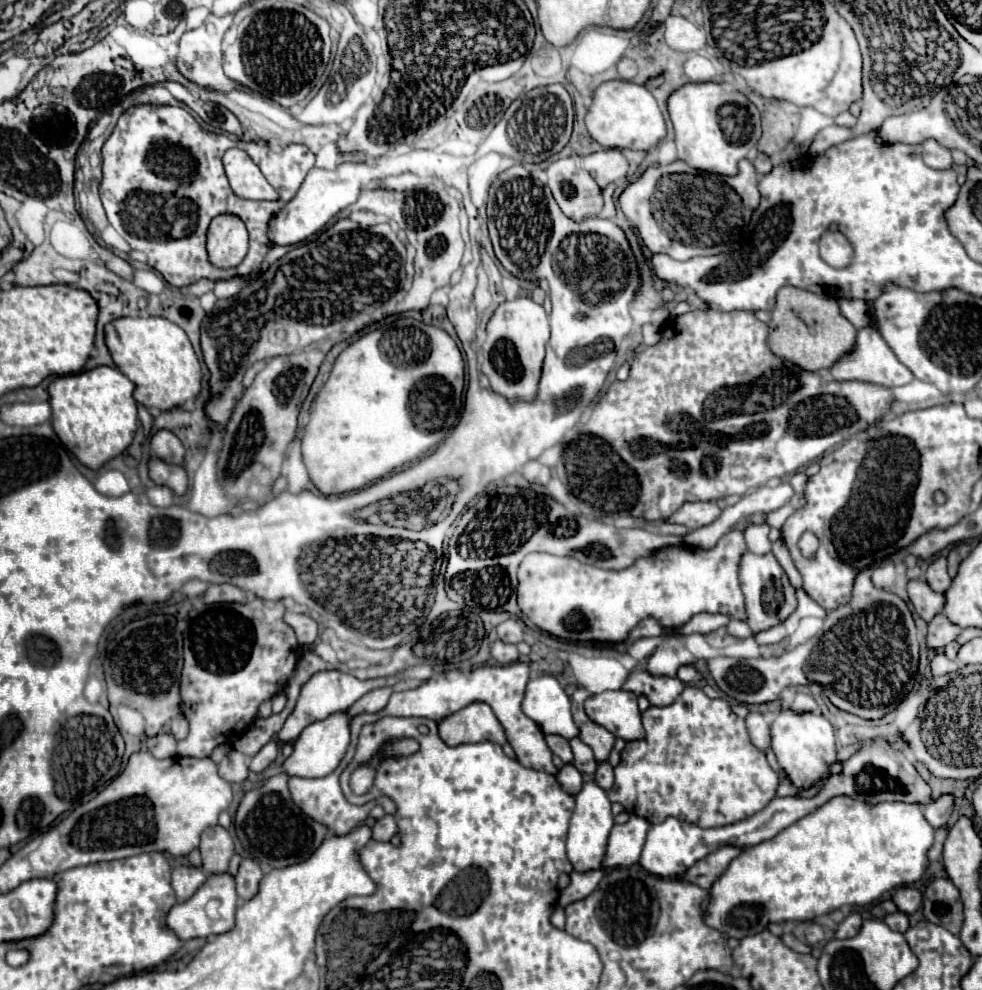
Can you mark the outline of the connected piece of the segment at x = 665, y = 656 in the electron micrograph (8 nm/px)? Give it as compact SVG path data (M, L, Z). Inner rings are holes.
M672 636L656 648L656 652L650 656L650 660L646 664L646 670L652 676L670 676L670 678L674 678L680 666L692 664L692 662L696 662L696 656L690 654L682 646L682 642L676 640L676 636Z

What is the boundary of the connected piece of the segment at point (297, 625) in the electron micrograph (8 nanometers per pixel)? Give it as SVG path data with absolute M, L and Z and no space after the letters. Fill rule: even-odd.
M286 612L284 622L286 622L288 626L292 626L292 630L296 632L296 638L298 638L298 642L300 642L302 646L314 644L316 636L318 636L318 626L316 626L316 622L314 622L310 616Z

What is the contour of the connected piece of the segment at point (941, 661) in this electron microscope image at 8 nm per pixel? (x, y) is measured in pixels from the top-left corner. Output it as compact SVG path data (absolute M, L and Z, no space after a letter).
M938 652L932 660L932 674L934 676L942 676L942 674L948 674L948 672L954 672L958 670L958 664L956 662L950 662L942 652Z

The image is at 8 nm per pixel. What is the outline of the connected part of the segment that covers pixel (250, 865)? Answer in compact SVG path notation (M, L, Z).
M244 858L240 862L240 870L236 874L236 892L238 892L238 898L248 902L256 896L258 892L258 886L260 886L260 880L262 880L262 870L260 866L250 860L250 858Z

